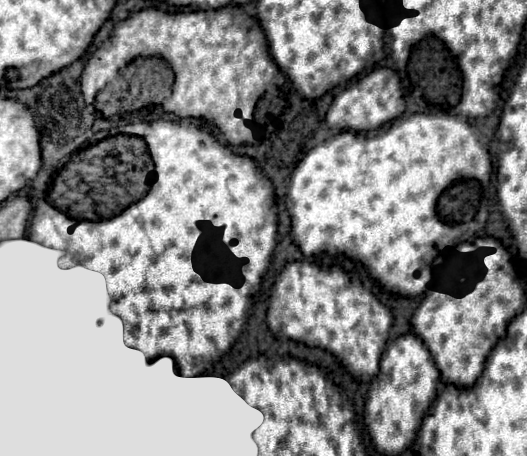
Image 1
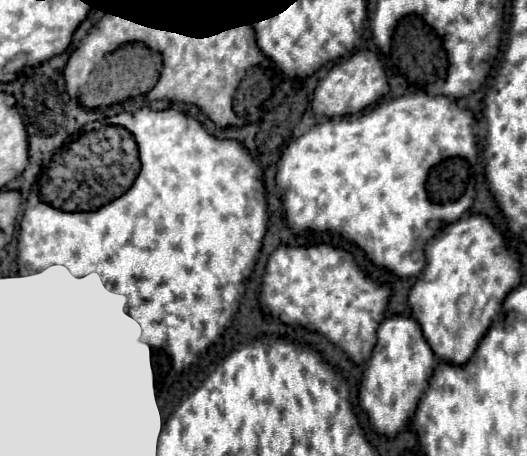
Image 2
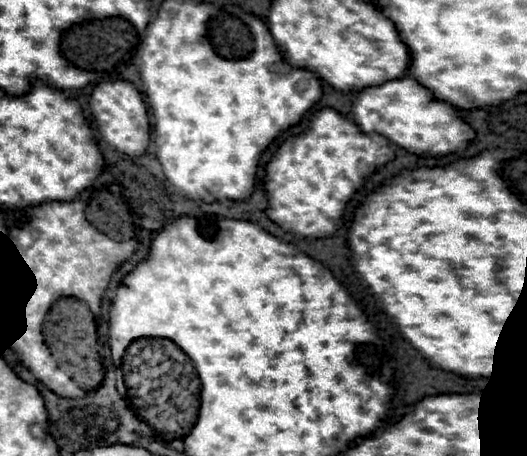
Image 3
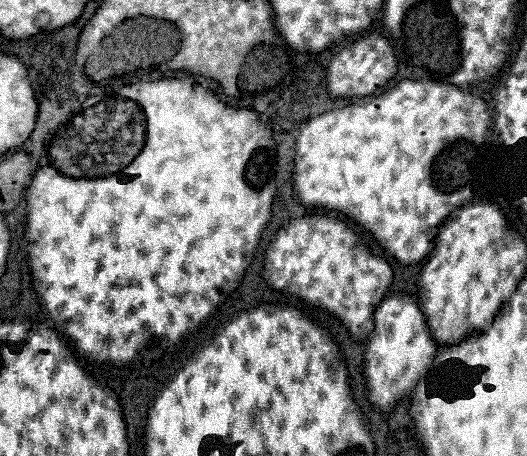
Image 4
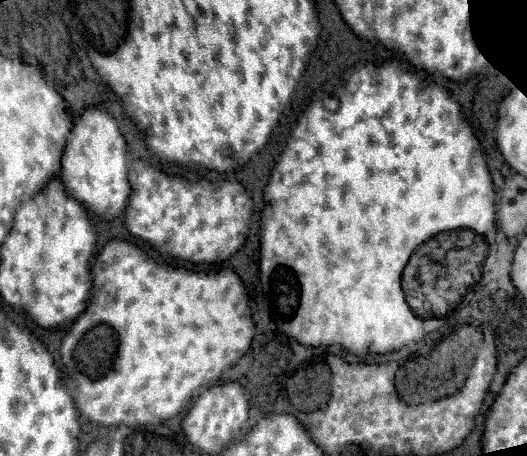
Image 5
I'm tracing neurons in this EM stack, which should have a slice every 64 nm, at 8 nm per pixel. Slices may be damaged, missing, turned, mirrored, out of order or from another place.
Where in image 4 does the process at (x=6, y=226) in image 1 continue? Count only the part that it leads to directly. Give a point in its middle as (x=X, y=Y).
(x=5, y=186)

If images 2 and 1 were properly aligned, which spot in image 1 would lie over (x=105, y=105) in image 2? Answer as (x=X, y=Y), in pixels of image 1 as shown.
(x=124, y=109)

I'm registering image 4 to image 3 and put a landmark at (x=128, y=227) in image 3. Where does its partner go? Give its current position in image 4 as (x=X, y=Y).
(x=249, y=93)

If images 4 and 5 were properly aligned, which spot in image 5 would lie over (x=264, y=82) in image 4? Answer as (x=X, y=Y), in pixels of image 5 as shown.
(x=306, y=368)

